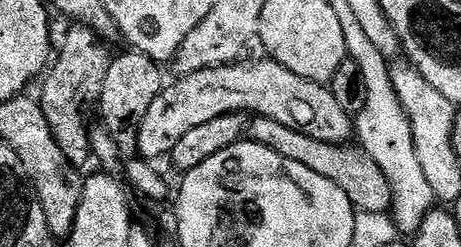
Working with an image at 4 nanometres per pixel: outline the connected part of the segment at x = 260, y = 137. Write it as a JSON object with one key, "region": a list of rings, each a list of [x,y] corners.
{"region":[[[263,115],[249,120],[248,139],[251,143],[259,143],[272,149],[272,153],[280,153],[280,157],[288,157],[288,161],[297,161],[298,164],[312,169],[312,173],[320,173],[320,177],[328,177],[328,181],[332,181],[332,185],[340,185],[340,189],[344,189],[348,201],[352,201],[352,205],[358,211],[384,215],[394,206],[392,189],[388,185],[388,177],[384,177],[384,169],[380,169],[380,165],[376,165],[376,161],[372,161],[372,157],[368,157],[368,153],[357,145],[316,141],[316,137],[304,137],[304,133],[296,133],[296,129],[288,129],[288,125],[280,125],[280,121],[272,121]]]}

